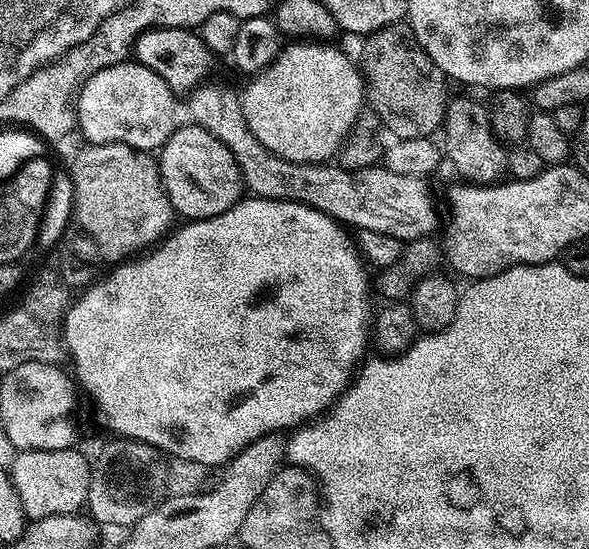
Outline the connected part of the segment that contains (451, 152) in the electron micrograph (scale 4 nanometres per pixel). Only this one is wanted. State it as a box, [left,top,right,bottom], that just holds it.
[440,97,507,184]

